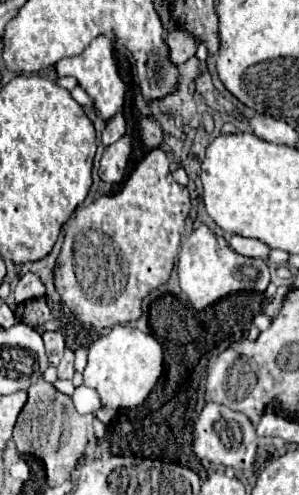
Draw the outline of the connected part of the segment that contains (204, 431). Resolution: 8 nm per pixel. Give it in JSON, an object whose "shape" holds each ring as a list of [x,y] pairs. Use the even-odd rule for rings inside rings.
{"shape":[[[206,401],[206,407],[202,409],[196,425],[194,425],[194,453],[196,457],[202,461],[210,461],[214,465],[224,465],[224,467],[232,467],[236,471],[242,469],[250,469],[254,465],[254,457],[256,457],[256,431],[254,425],[250,423],[250,419],[242,413],[236,413],[224,405],[218,403],[210,403]]]}

